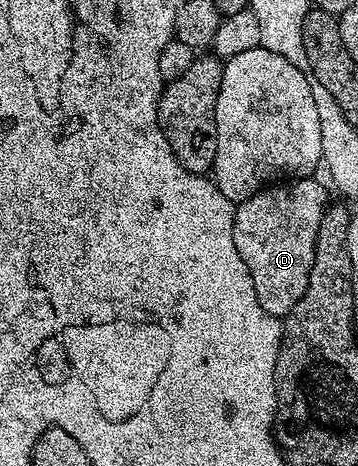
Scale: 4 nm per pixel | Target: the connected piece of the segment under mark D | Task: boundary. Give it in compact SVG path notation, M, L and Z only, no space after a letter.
M299 177L282 185L268 185L235 209L233 245L237 245L237 253L241 253L241 261L245 261L249 277L253 277L261 309L276 317L286 317L309 285L321 217L329 206L328 188L317 180Z

